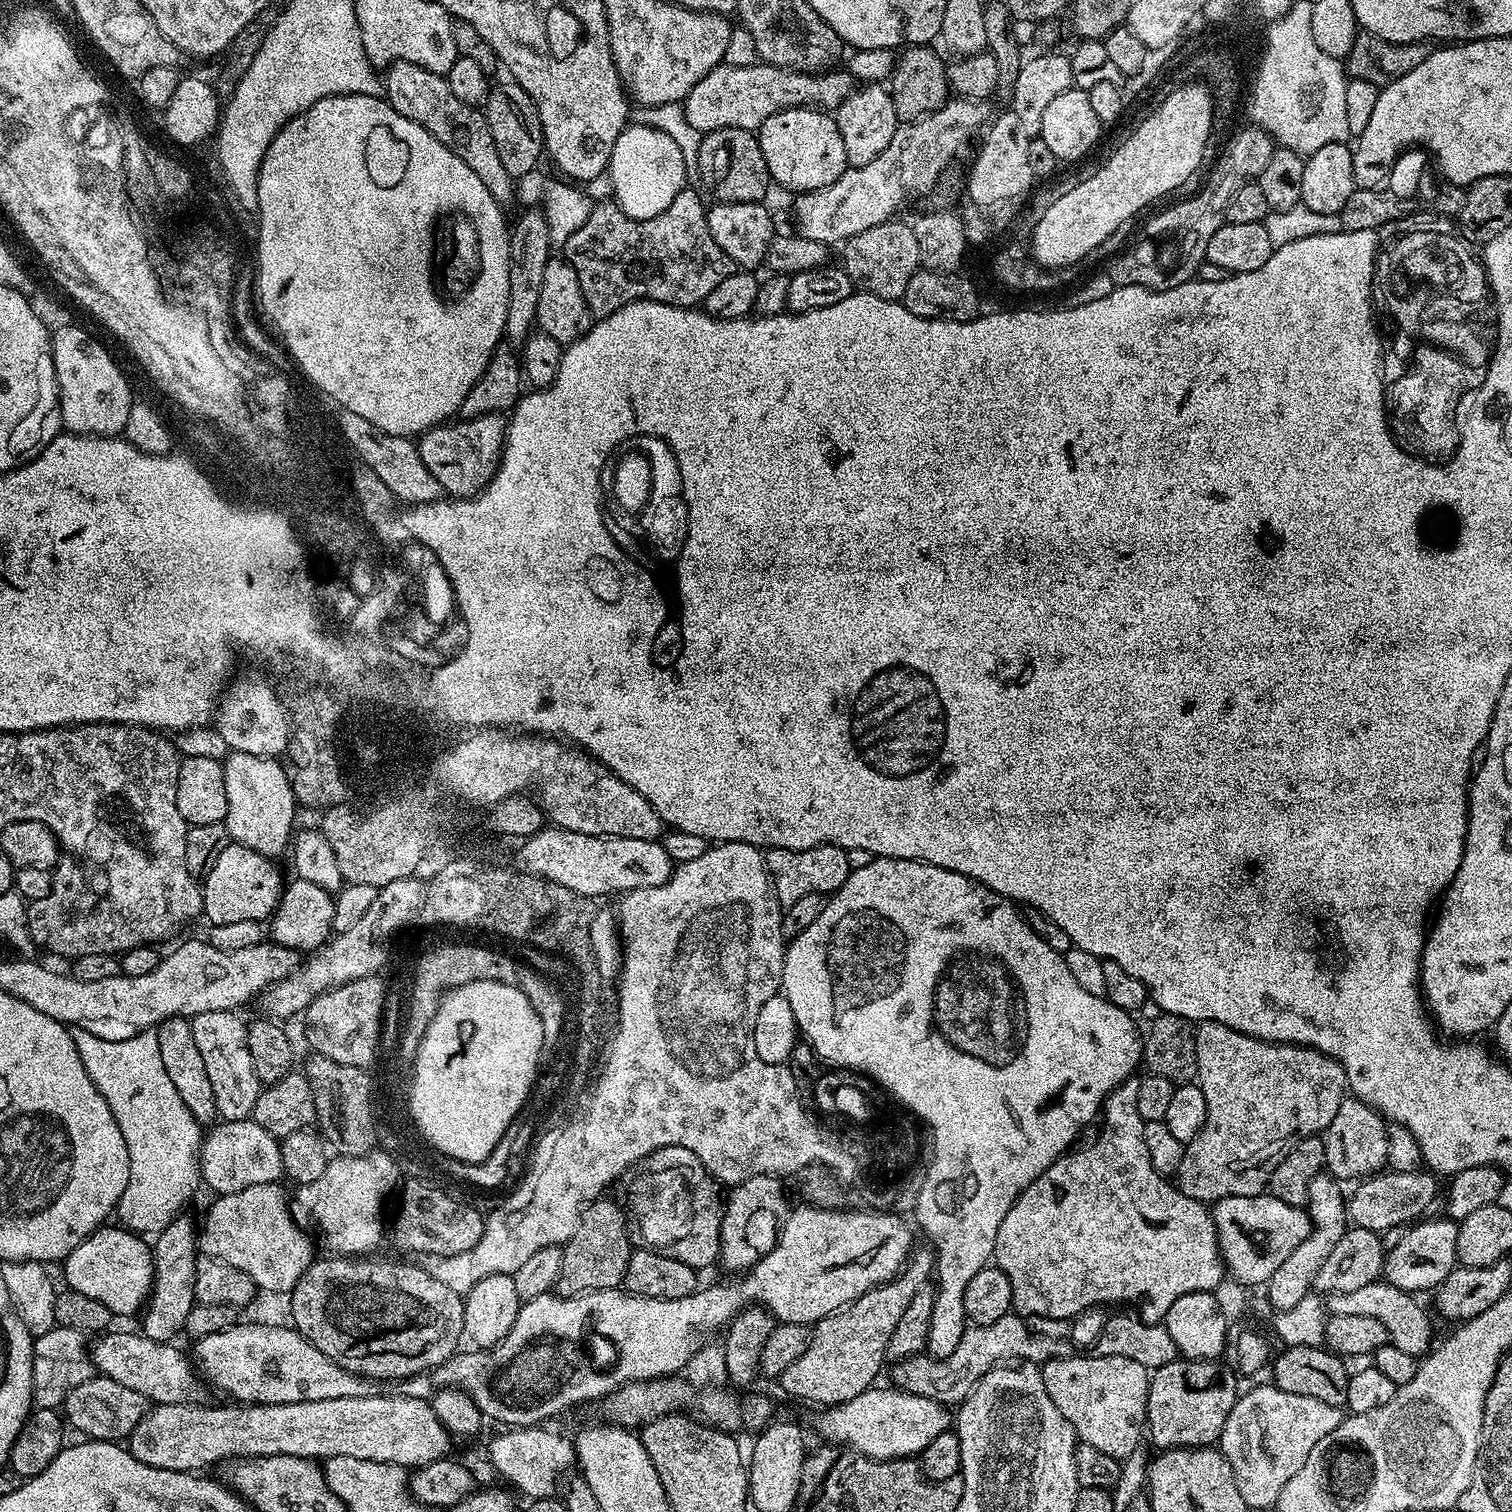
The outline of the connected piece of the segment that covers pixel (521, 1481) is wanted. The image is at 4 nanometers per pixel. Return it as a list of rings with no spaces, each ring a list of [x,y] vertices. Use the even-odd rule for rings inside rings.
[[[512,1426],[500,1431],[488,1444],[489,1462],[513,1484],[511,1487],[517,1493],[520,1491],[526,1496],[524,1498],[549,1499],[557,1491],[562,1477],[571,1473],[577,1463],[575,1443],[560,1432],[551,1432],[548,1426]]]

